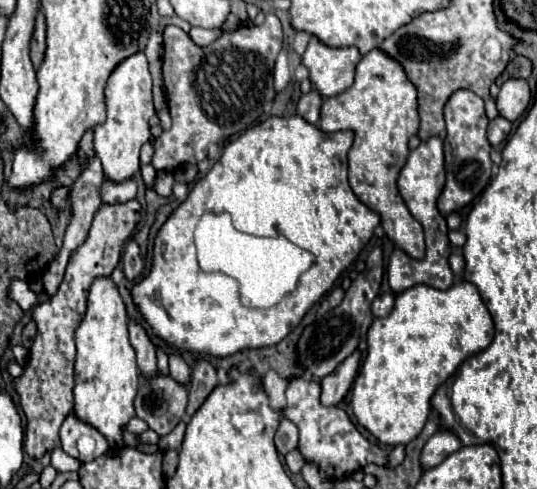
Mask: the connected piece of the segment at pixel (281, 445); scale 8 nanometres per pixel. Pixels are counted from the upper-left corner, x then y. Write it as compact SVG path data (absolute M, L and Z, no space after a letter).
M281 420L281 426L275 434L275 446L279 454L287 454L291 450L297 448L297 438L299 438L299 430L291 420Z

